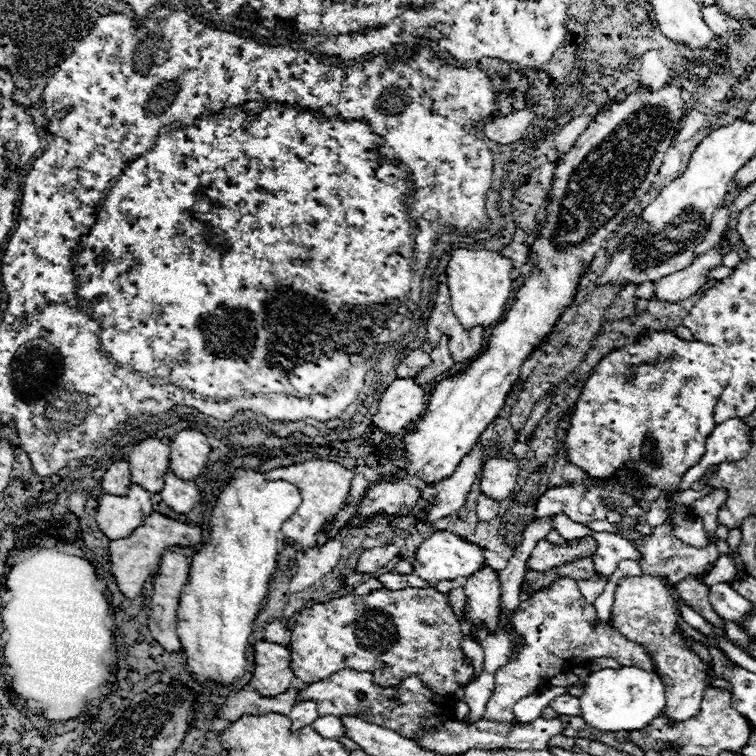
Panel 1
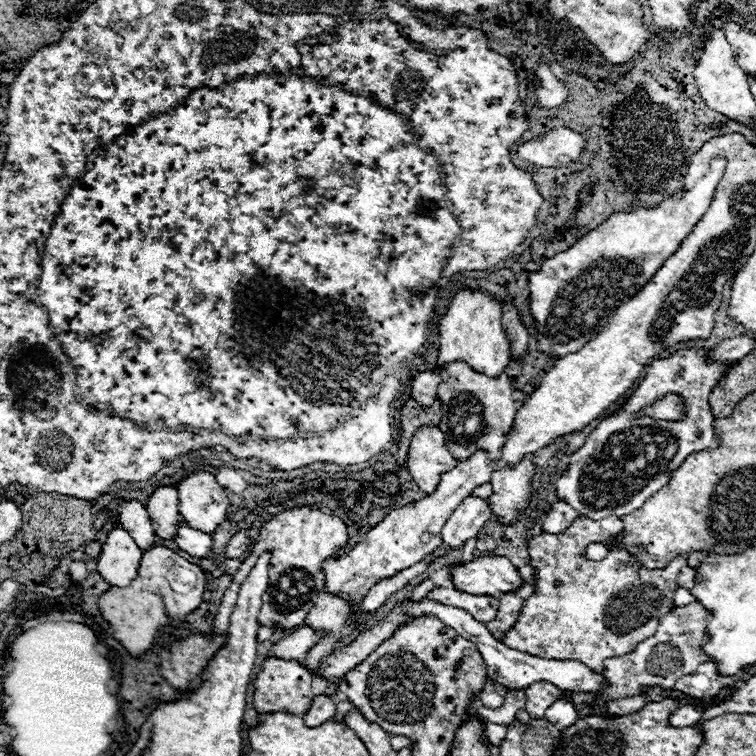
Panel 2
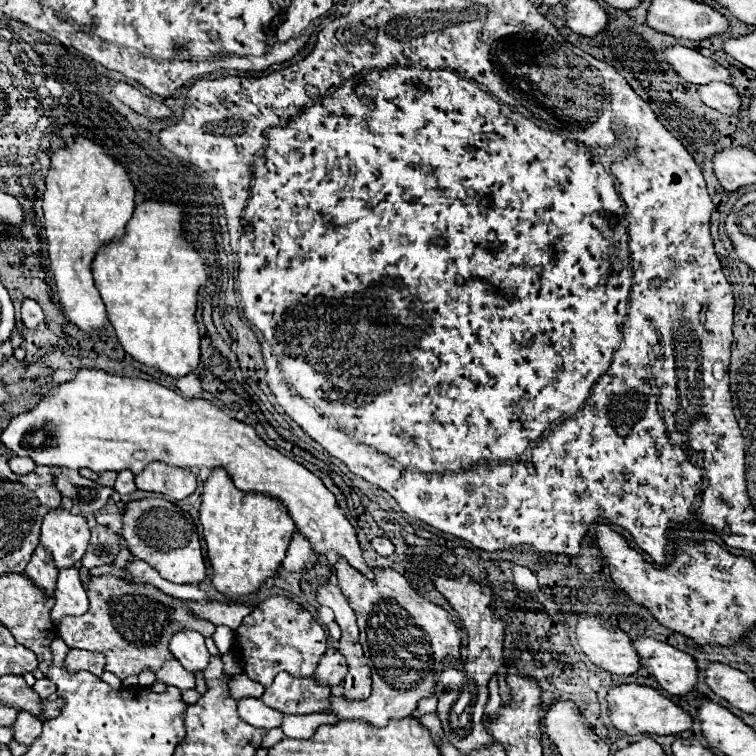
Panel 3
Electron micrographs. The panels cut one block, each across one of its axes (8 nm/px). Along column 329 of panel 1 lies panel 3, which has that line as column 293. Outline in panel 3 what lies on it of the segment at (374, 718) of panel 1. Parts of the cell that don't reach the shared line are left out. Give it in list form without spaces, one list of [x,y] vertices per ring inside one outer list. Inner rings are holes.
[[[280,672],[264,690],[262,702],[282,714],[314,714],[328,708],[330,688],[314,682],[314,678],[296,678]]]

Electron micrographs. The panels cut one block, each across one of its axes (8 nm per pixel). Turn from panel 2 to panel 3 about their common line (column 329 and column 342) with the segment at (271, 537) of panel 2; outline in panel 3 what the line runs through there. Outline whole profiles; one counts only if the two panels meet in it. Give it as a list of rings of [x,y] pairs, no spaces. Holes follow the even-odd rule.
[[[82,368],[76,372],[76,376],[70,382],[58,384],[54,390],[48,390],[48,394],[44,394],[44,398],[38,402],[36,408],[14,416],[8,428],[2,432],[2,444],[14,450],[16,456],[32,458],[40,466],[62,466],[72,470],[80,468],[90,468],[94,472],[132,470],[134,474],[140,474],[154,460],[178,468],[208,468],[208,470],[224,468],[240,490],[260,492],[278,498],[286,506],[290,518],[296,522],[296,530],[310,542],[312,552],[316,552],[320,558],[324,560],[346,558],[350,566],[360,570],[364,576],[374,578],[358,546],[354,526],[340,512],[334,494],[322,484],[322,480],[304,466],[300,466],[298,462],[266,446],[266,442],[256,436],[252,426],[226,416],[208,400],[186,400],[178,396],[174,390],[156,382],[148,382],[142,378],[114,376],[96,368]]]

